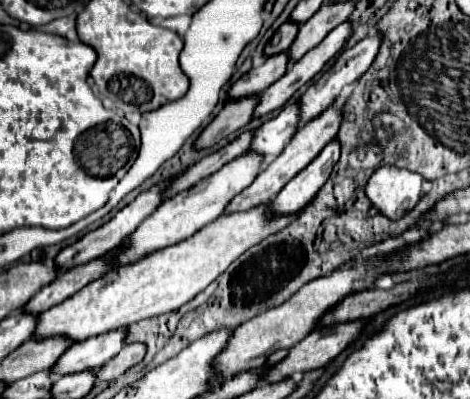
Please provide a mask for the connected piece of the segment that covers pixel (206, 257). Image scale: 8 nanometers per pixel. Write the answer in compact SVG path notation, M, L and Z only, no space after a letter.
M267 205L255 207L247 213L219 217L187 241L155 251L129 267L109 271L99 281L83 287L79 293L75 293L75 297L63 301L63 305L43 313L37 319L33 337L47 339L63 335L73 343L79 343L107 331L129 327L137 321L175 311L213 283L243 251L263 241L263 237L285 229L293 219L295 215L275 219L267 217Z

